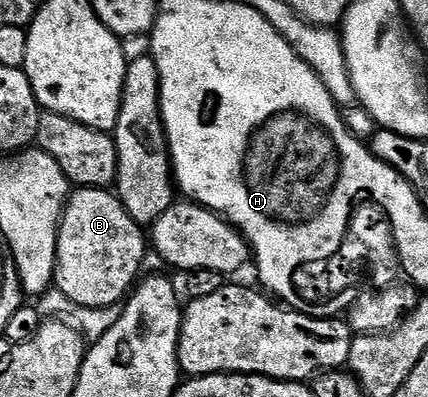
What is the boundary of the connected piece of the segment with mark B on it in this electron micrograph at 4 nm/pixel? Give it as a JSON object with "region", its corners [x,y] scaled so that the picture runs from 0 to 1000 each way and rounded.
{"region":[[[224,469],[175,476],[154,501],[145,559],[136,567],[124,718],[159,756],[208,781],[276,771],[325,708],[343,637],[343,592],[299,544],[273,486]]]}

